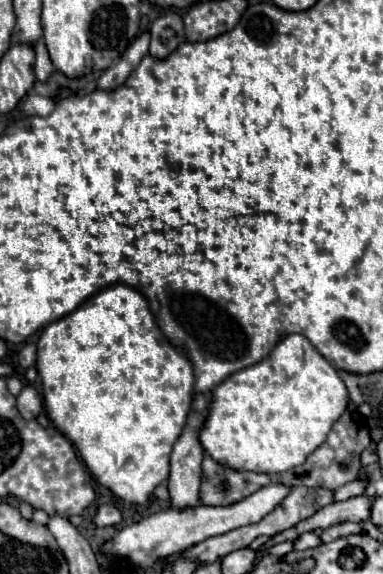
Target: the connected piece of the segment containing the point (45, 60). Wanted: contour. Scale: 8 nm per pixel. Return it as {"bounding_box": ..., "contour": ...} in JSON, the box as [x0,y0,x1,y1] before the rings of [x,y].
{"bounding_box":[34,39,54,83],"contour":[[[42,39],[34,45],[34,51],[36,51],[36,65],[34,65],[36,79],[38,79],[40,83],[46,83],[48,77],[52,75],[52,71],[54,71],[54,65],[52,65],[48,53],[46,53],[46,47],[44,47]]]}

